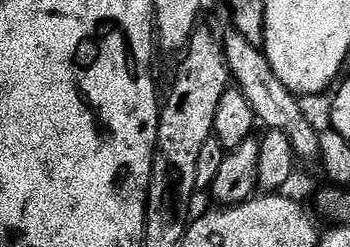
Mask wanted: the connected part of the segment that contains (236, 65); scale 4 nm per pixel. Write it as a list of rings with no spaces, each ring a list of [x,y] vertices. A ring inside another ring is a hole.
[[[232,31],[226,33],[227,35],[224,34],[223,37],[225,62],[229,65],[236,88],[240,89],[242,95],[248,99],[256,120],[261,125],[265,124],[268,130],[283,131],[291,139],[292,149],[297,152],[298,158],[302,162],[316,162],[321,156],[321,133],[312,129],[301,109],[300,103],[302,104],[302,102],[298,96],[290,92],[287,87],[283,87],[279,75],[275,75],[271,63],[266,59],[262,50],[251,47],[251,43],[247,43],[247,39],[243,39],[243,35]]]

